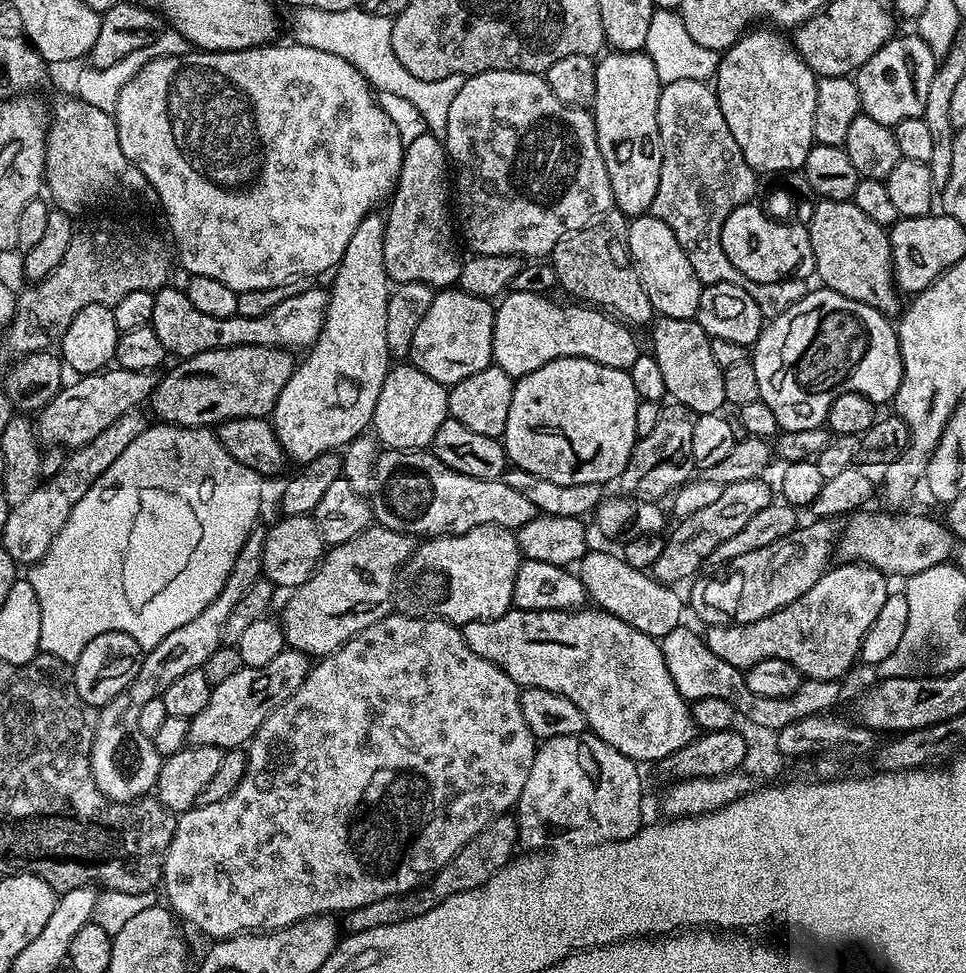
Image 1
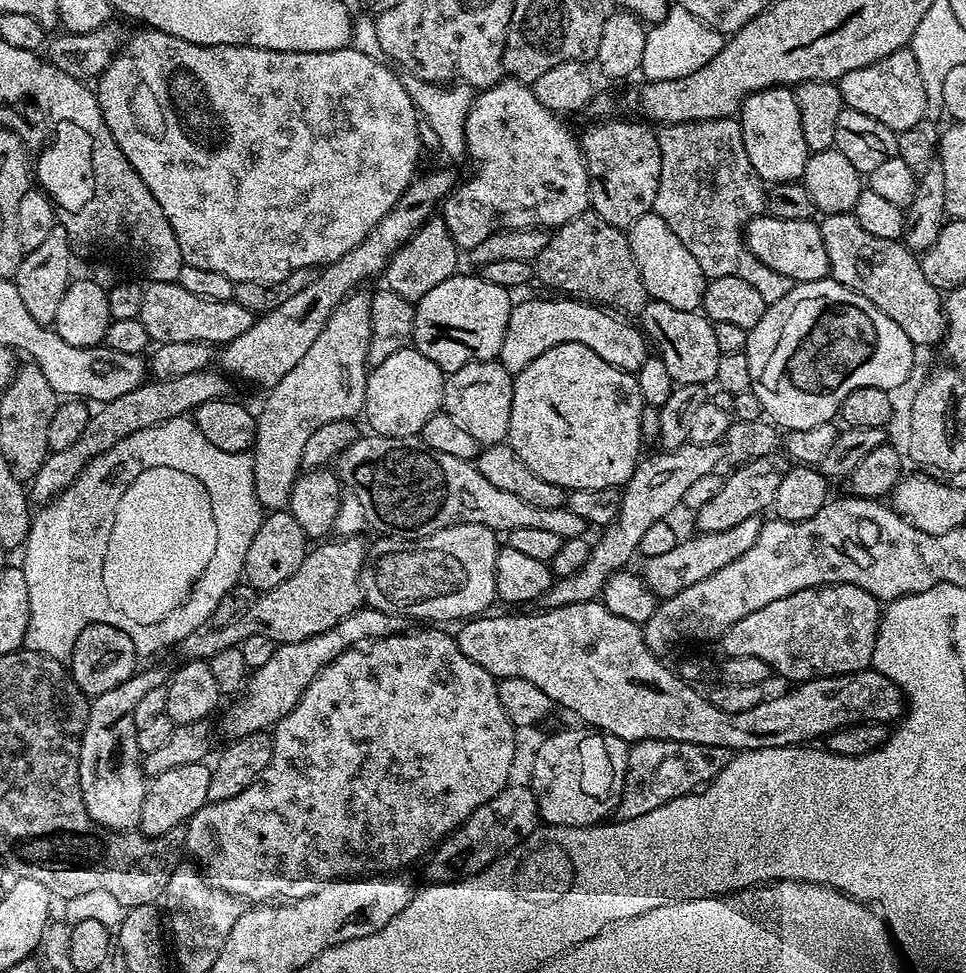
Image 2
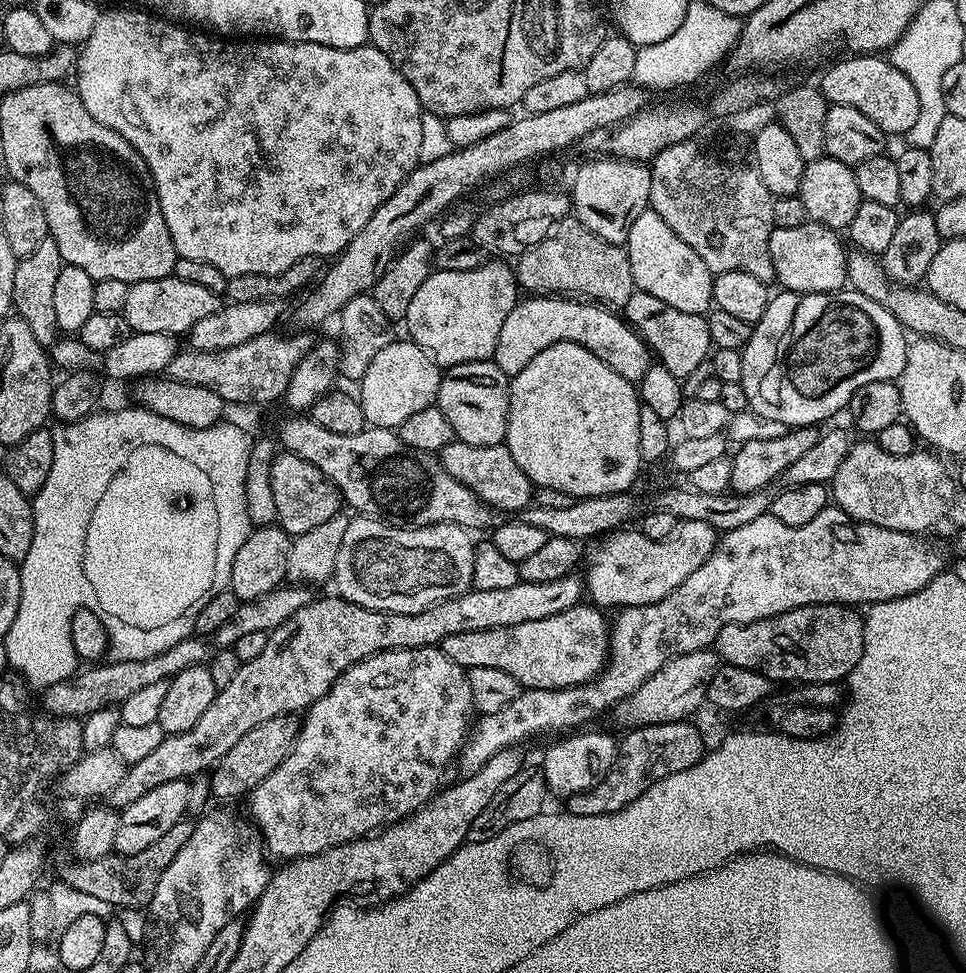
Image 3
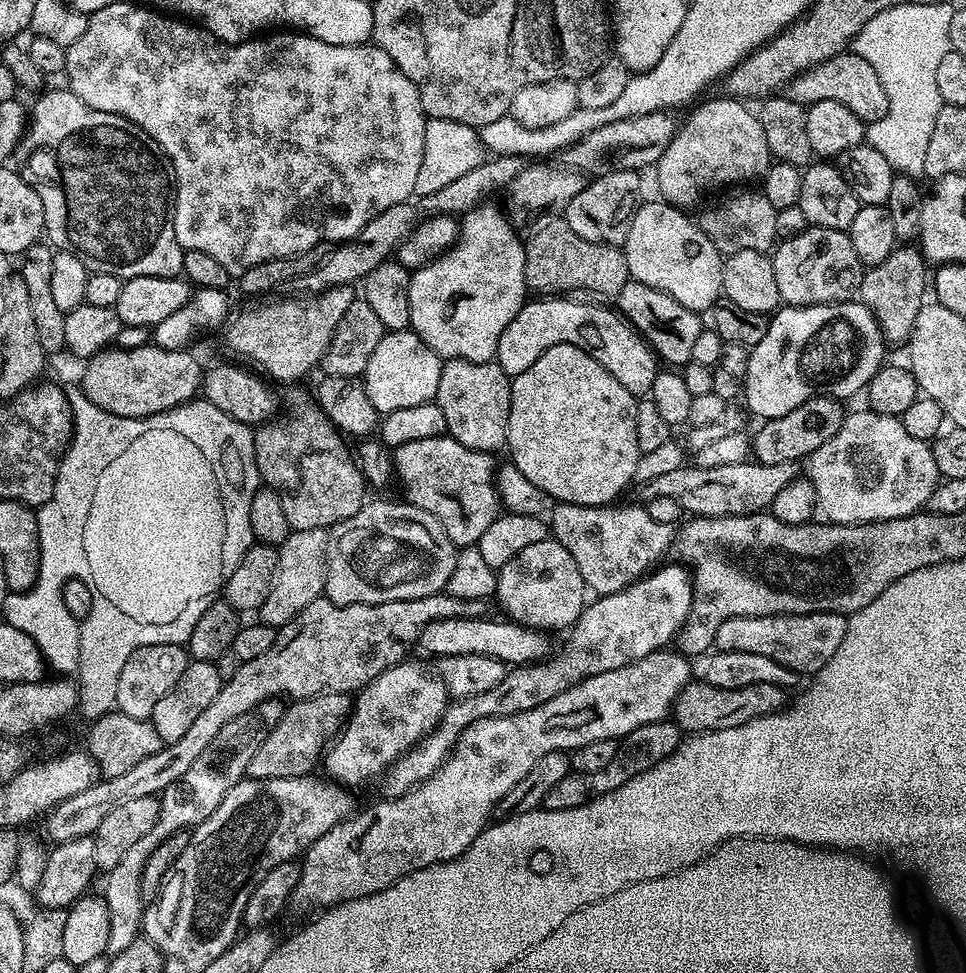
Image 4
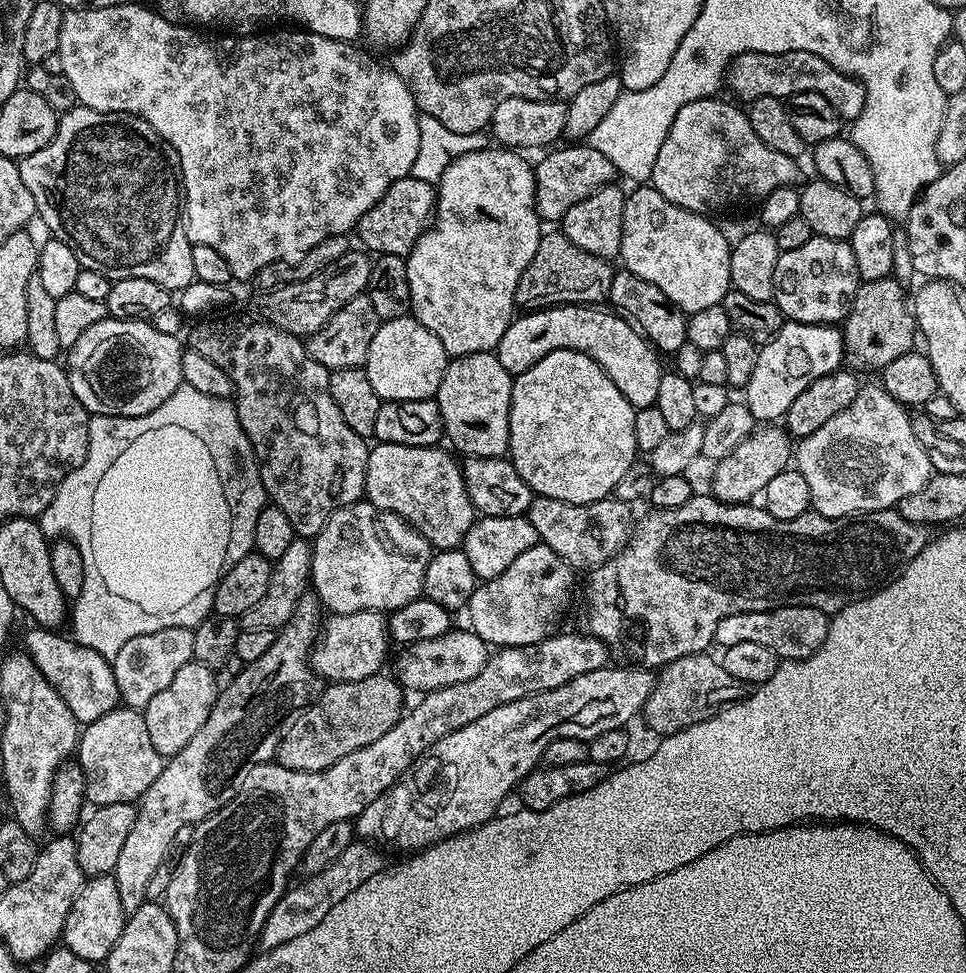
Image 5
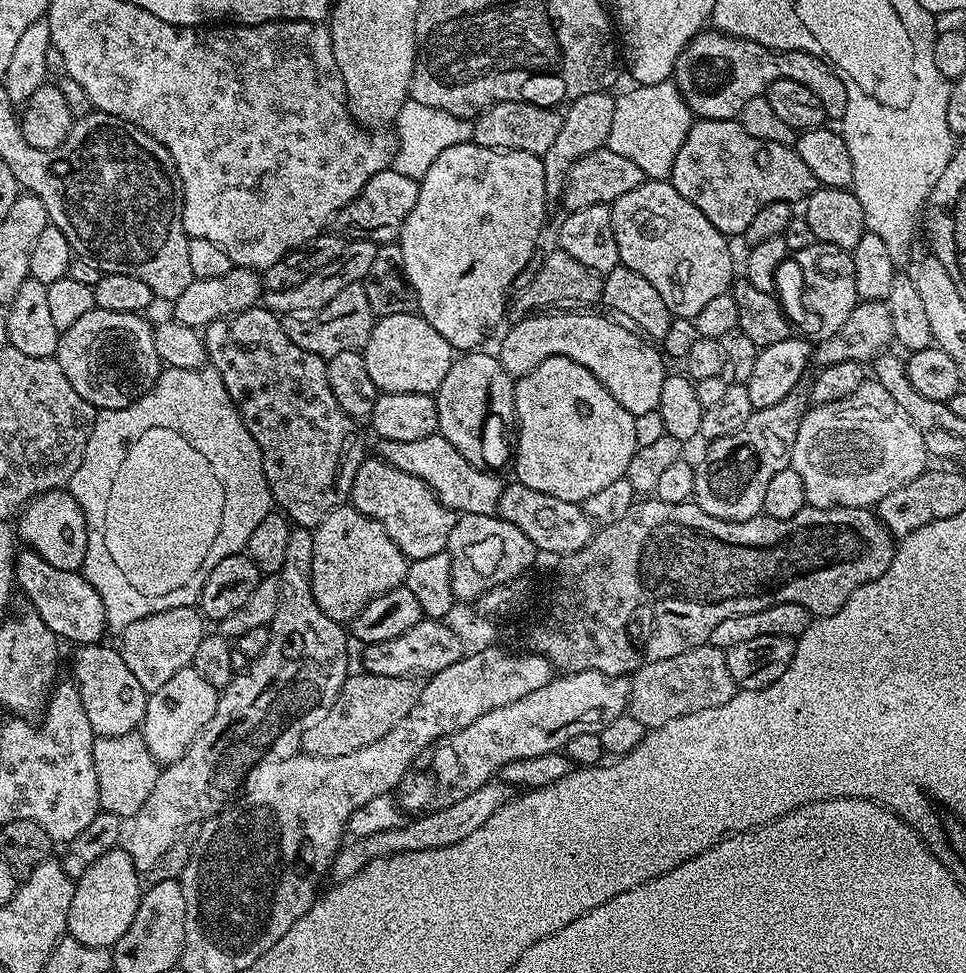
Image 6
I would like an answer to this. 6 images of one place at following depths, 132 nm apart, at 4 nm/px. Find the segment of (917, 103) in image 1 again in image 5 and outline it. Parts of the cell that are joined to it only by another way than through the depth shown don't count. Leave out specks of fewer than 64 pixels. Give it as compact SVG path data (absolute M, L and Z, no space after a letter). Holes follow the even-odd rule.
M747 52L732 61L726 77L726 84L729 89L732 87L733 94L741 96L744 102L751 102L758 98L770 98L771 96L784 100L789 96L803 92L822 94L826 98L826 102L830 102L830 106L834 106L834 110L844 122L854 121L858 118L858 114L862 114L862 106L866 106L866 98L868 97L864 85L855 76L846 75L842 70L830 66L830 62L826 62L826 58L818 58L818 54L810 54L809 52L783 52L782 54Z

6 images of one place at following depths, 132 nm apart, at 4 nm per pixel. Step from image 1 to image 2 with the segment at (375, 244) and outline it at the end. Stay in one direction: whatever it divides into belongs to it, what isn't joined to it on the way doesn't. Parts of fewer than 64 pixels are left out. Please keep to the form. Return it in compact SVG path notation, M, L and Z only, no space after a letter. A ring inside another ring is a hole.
M367 291L351 292L332 311L326 326L322 326L322 334L314 338L298 366L265 395L268 397L256 416L256 443L250 449L254 462L254 494L261 509L268 512L287 509L290 490L302 471L302 450L318 426L339 420L355 421L363 413L370 371L371 305L372 297Z

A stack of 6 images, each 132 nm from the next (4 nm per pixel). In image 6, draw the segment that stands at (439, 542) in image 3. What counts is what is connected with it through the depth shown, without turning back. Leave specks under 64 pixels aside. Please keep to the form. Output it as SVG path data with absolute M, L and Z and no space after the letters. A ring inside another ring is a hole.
M351 506L335 508L313 531L314 570L312 589L314 598L330 618L351 622L360 613L362 606L380 592L403 585L409 561L394 546L390 534L382 530L374 518Z

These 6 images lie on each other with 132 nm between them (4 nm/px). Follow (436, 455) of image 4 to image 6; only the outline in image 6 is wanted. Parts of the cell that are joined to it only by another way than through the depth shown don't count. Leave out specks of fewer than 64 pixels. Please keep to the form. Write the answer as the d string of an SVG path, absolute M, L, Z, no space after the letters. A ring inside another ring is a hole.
M365 458L358 466L358 474L354 474L352 483L350 504L362 514L374 518L374 522L378 522L382 526L382 530L386 530L386 534L390 534L394 546L398 546L398 550L402 550L402 554L409 561L430 558L430 554L445 551L448 547L450 530L454 530L456 525L457 513L447 508L436 497L434 490L430 490L430 486L426 486L426 482L422 482L422 478L418 478L414 474L406 474L406 470L398 470L398 466L388 464L379 458L373 458L373 460Z

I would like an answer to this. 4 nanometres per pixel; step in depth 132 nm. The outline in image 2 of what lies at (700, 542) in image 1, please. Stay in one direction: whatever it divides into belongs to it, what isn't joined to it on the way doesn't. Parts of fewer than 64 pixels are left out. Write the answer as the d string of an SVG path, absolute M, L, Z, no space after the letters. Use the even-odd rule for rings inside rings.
M783 455L767 456L766 458L754 458L749 464L741 464L721 483L718 494L706 502L706 506L695 509L697 529L700 532L718 532L730 530L730 526L738 526L738 522L746 522L746 518L760 516L765 510L771 509L774 502L774 494L778 491L778 485L788 473L790 464Z

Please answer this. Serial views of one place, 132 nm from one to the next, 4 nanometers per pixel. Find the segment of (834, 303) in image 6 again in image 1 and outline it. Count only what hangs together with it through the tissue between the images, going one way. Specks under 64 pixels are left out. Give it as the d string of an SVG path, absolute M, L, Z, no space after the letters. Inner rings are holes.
M756 202L738 206L722 226L722 250L748 280L778 282L779 280L808 280L815 273L814 246L810 246L807 227L799 222L783 224L771 220Z

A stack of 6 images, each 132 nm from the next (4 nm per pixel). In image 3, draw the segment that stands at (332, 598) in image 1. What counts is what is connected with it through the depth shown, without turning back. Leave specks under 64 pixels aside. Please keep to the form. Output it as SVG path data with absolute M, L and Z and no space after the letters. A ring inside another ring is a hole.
M285 583L275 588L270 594L266 594L257 600L241 603L236 616L222 630L215 632L213 636L205 637L195 634L187 636L182 642L170 646L164 652L154 654L150 658L141 660L112 660L111 662L100 662L95 666L88 666L85 670L77 671L73 679L60 681L43 689L44 704L49 713L54 716L74 716L83 718L94 714L103 708L115 708L126 702L130 694L143 690L153 682L170 680L177 676L182 670L186 670L195 664L207 665L216 652L224 649L235 649L238 638L246 634L258 634L259 632L270 633L278 626L282 626L298 610L302 610L310 601L309 589L307 587Z

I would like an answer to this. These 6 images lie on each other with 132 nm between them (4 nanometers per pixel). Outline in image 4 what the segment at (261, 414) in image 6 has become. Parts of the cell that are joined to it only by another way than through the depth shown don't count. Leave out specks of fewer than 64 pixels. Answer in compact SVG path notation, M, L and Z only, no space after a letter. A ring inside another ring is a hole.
M300 386L289 388L292 389L282 396L283 403L284 400L288 403L288 416L273 418L268 423L259 425L254 432L254 458L260 471L260 479L280 495L286 522L290 522L294 532L319 528L331 530L338 522L354 518L354 514L358 514L360 507L366 503L366 481L350 448L348 452L347 446L344 445L345 437L328 421L315 399L309 393L307 396Z

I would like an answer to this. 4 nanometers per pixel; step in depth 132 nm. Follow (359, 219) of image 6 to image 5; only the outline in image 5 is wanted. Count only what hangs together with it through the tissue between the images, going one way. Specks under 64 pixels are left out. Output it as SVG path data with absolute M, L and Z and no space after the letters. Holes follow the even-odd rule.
M411 174L403 176L394 182L394 186L390 186L390 190L386 190L386 194L374 204L362 216L354 229L355 235L360 235L360 240L365 249L369 253L379 254L381 256L403 256L407 257L412 253L419 238L430 227L436 210L436 188L430 181L419 181L418 178Z

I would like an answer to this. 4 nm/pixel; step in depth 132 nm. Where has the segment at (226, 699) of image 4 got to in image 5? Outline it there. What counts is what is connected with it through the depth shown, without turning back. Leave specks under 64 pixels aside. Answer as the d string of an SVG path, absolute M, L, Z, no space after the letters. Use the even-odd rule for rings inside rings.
M383 612L329 615L323 621L317 642L312 648L312 670L325 681L337 684L370 678L383 669L380 667L388 656L388 644L388 616Z

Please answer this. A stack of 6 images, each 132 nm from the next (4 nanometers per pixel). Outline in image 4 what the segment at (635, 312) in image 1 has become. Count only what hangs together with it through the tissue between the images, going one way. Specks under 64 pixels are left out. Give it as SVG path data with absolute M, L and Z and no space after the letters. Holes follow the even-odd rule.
M549 218L539 225L531 233L532 237L527 237L526 247L524 253L526 254L526 283L529 289L536 294L580 294L576 292L593 292L596 296L608 296L608 298L615 298L615 296L622 290L622 286L626 286L626 282L630 279L628 274L628 267L626 266L626 258L623 251L615 244L599 244L598 242L586 242L586 238L578 238L578 234L574 234L574 230L570 230L570 226L563 218Z

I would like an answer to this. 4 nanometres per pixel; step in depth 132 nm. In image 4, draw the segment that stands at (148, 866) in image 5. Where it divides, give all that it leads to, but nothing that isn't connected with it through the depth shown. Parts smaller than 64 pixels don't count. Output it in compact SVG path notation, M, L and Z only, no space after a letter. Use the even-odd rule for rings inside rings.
M279 699L267 700L254 710L226 722L226 726L222 726L222 730L214 734L214 742L210 742L210 746L206 746L206 750L198 754L197 760L190 765L190 770L186 770L186 774L182 774L178 782L166 786L166 790L160 793L158 822L145 837L139 842L134 842L134 846L130 846L130 850L118 866L106 872L108 881L104 884L102 895L110 910L109 953L115 954L126 950L130 942L141 939L146 901L143 898L140 883L143 878L143 868L151 854L157 850L160 843L170 838L175 832L195 828L197 824L210 818L214 810L218 810L222 798L230 794L230 790L239 780L248 776L250 758L254 758L254 753L258 751L258 746L262 746L266 734L274 730L284 710L285 705Z

